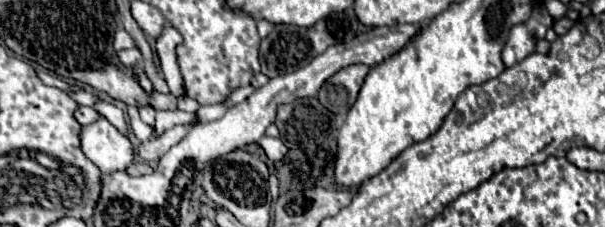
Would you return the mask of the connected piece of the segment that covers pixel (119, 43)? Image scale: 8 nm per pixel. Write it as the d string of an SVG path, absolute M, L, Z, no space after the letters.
M121 26L113 34L113 42L115 42L115 50L123 50L123 48L133 48L135 46L133 38L129 36L129 32L125 28L121 28Z

